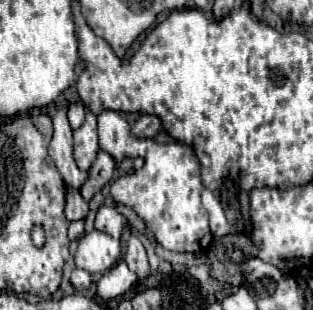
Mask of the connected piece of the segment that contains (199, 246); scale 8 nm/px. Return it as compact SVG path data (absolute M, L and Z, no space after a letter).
M153 138L147 141L145 165L133 173L127 173L113 181L111 197L117 203L131 207L153 231L157 241L167 251L205 251L211 243L209 219L203 205L199 205L199 179L197 159L185 143L157 143Z

